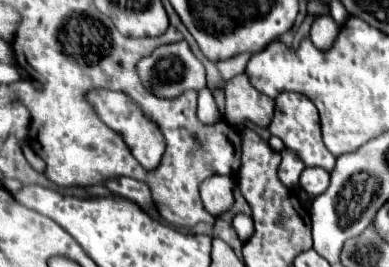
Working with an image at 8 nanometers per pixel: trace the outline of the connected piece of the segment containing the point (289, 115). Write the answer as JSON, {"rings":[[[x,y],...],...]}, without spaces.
{"rings":[[[282,92],[278,98],[276,98],[276,114],[274,114],[274,120],[272,124],[268,126],[268,130],[278,136],[286,148],[294,150],[300,160],[306,164],[306,166],[320,166],[328,172],[334,170],[334,162],[336,158],[326,150],[324,142],[322,142],[322,136],[320,136],[320,120],[318,120],[318,110],[316,106],[302,94],[296,94],[296,92]]]}

